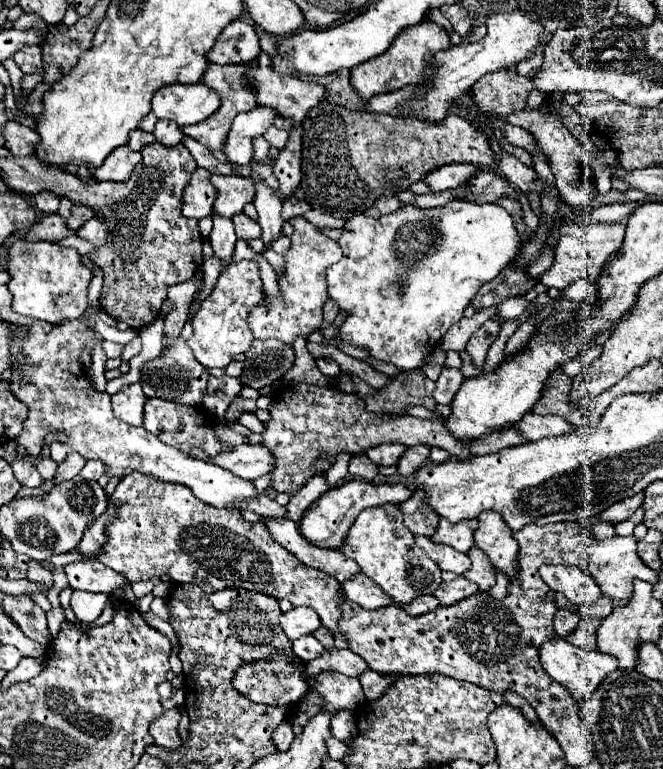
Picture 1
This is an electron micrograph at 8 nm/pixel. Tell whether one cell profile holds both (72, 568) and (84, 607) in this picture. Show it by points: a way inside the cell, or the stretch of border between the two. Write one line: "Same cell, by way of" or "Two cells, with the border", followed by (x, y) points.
Two cells, with the border (74, 590), (88, 591), (93, 593), (106, 593), (108, 596), (110, 596)

